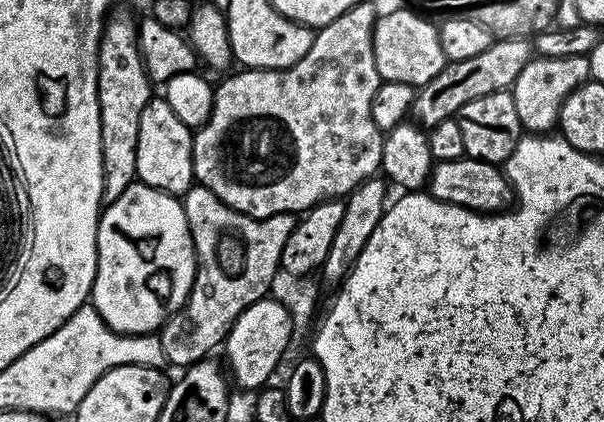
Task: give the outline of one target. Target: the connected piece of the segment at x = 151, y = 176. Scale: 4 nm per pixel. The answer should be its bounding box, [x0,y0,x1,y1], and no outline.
[136,98,195,194]

